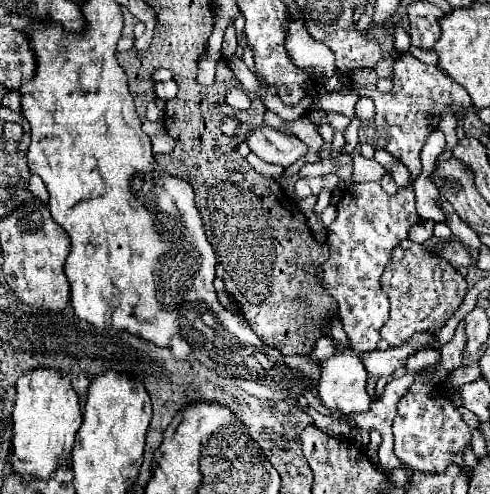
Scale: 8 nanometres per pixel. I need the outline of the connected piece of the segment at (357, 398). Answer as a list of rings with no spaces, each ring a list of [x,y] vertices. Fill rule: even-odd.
[[[335,343],[337,345],[337,353],[329,359],[325,359],[321,365],[323,365],[323,377],[319,381],[319,397],[321,397],[321,403],[331,409],[331,411],[337,411],[337,413],[363,413],[363,411],[369,411],[369,405],[371,405],[371,399],[365,391],[365,385],[367,385],[367,371],[361,363],[361,359],[345,345],[341,343]]]

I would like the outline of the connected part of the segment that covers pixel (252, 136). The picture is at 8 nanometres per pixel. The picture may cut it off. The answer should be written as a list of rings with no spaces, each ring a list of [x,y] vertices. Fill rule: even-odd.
[[[267,125],[247,131],[245,141],[257,157],[281,167],[289,167],[307,153],[307,145],[301,139]]]

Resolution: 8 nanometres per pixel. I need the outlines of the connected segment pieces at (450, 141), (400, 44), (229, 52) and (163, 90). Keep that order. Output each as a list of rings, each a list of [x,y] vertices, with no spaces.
[[[446,110],[441,115],[441,122],[439,124],[439,130],[445,135],[445,140],[447,143],[446,150],[453,150],[453,148],[458,143],[457,133],[457,119],[454,116],[452,110]]]
[[[400,24],[395,25],[394,46],[401,54],[409,53],[409,49],[411,47],[410,35],[404,31]]]
[[[231,21],[225,30],[225,35],[222,44],[222,55],[224,58],[229,58],[235,55],[238,48],[234,21]]]
[[[159,81],[159,83],[155,83],[155,93],[157,93],[159,99],[169,101],[169,99],[175,97],[177,85],[175,85],[175,81]]]

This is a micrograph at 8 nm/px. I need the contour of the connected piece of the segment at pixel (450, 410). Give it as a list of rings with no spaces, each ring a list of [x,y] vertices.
[[[439,361],[427,365],[419,371],[407,395],[403,395],[397,405],[397,417],[393,421],[393,451],[397,459],[413,471],[443,473],[453,463],[453,457],[463,455],[465,447],[471,445],[471,429],[463,421],[457,407],[445,397],[443,381],[445,379],[439,373]]]

